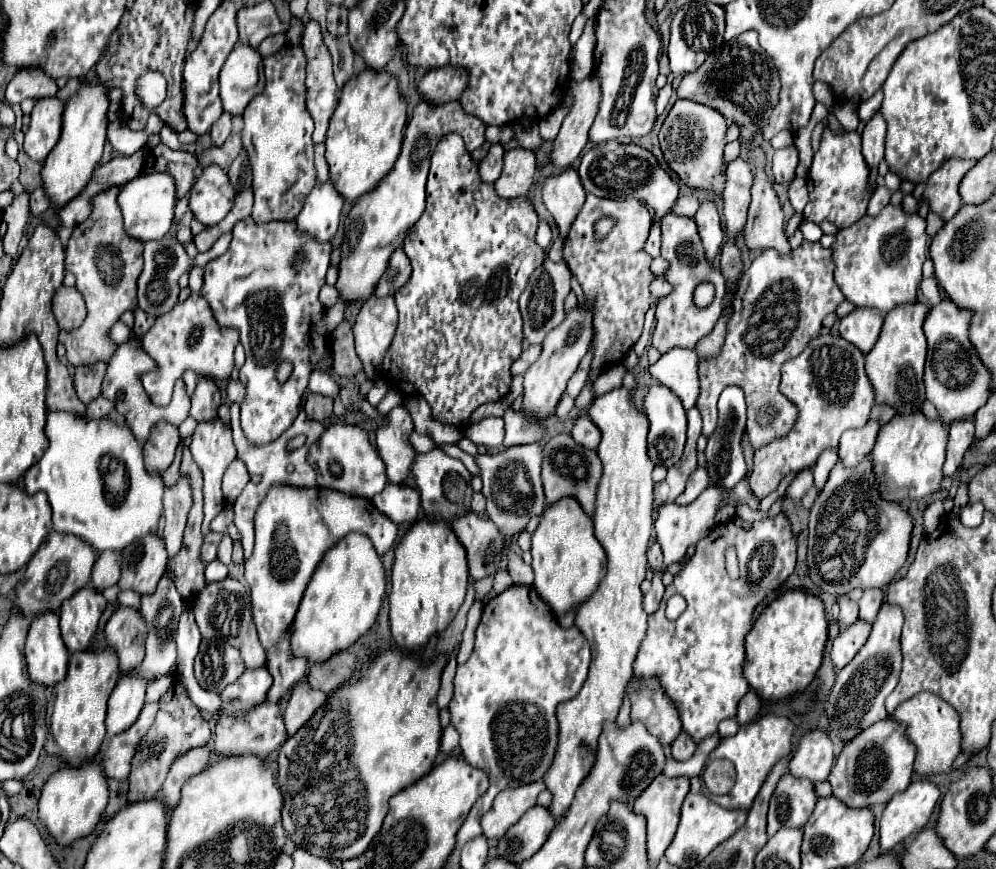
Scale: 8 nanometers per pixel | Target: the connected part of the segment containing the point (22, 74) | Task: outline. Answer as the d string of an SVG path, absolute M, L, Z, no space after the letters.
M18 71L16 77L6 87L6 101L10 105L18 105L24 99L42 99L58 93L58 85L52 77L44 75L44 71Z

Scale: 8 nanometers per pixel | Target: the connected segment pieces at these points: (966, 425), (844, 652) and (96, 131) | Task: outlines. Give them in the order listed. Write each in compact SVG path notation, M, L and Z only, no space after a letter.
M964 419L964 421L956 421L948 425L948 447L946 447L946 463L944 463L946 477L956 473L972 441L974 441L974 421L972 419Z
M856 621L852 627L842 629L840 635L832 643L832 663L836 669L842 669L848 661L854 659L854 655L860 651L860 647L866 643L870 635L872 625L866 621Z
M100 83L84 85L74 97L66 101L64 117L62 117L62 135L56 147L48 153L42 165L42 187L46 197L52 205L64 207L72 201L92 179L92 171L100 163L104 143L106 143L106 129L108 129L108 89Z

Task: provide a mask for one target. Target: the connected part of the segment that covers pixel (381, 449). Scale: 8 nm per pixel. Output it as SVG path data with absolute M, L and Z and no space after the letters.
M402 405L392 409L388 417L390 423L386 427L380 427L376 433L376 449L386 463L388 481L402 483L410 475L412 455L416 453L408 439L414 425L410 413Z

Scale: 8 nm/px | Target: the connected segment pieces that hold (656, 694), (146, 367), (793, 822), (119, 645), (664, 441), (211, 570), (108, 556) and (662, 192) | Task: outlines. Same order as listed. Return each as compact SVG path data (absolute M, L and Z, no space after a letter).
M632 679L640 687L638 693L628 685L626 693L632 701L632 719L642 721L652 735L656 735L662 747L670 745L682 731L682 723L676 707L662 691L658 679Z
M130 339L128 343L122 343L118 347L118 351L114 353L114 357L110 359L108 371L106 371L106 377L104 377L104 387L102 387L102 397L112 401L114 407L124 415L128 427L132 429L134 437L140 443L148 441L150 431L154 429L156 423L164 421L164 423L170 423L170 425L178 427L190 415L190 397L186 395L186 387L184 387L182 379L176 381L170 405L166 405L166 407L152 405L152 401L148 399L148 395L146 395L146 391L142 387L142 381L140 381L140 375L146 373L146 371L152 371L152 369L154 369L154 361L142 351L142 347L138 345L136 339Z
M786 773L770 801L768 835L772 837L782 827L804 827L816 805L814 783Z
M120 607L112 613L104 627L104 637L110 649L116 651L120 661L120 673L128 673L138 669L144 659L144 643L146 643L146 627L144 619L136 609Z
M656 383L650 385L648 393L644 395L644 415L650 421L650 431L648 431L648 453L654 465L664 465L664 467L672 467L684 449L686 443L686 427L688 427L688 419L686 419L686 411L682 407L680 397L676 397L674 391L670 391L668 387Z
M214 559L212 563L206 565L206 581L208 583L214 583L214 581L220 581L228 575L228 567L224 563L220 563L218 559Z
M120 551L100 553L92 569L92 587L96 587L98 591L104 591L106 587L116 585L116 581L120 579L120 565L122 565Z
M608 141L604 145L592 147L584 153L578 175L586 193L610 199L638 199L654 209L656 219L662 219L666 213L670 213L678 199L678 185L658 165L656 157L648 149L632 143L624 145L618 141Z

